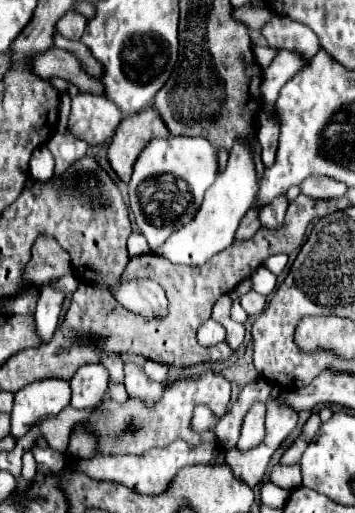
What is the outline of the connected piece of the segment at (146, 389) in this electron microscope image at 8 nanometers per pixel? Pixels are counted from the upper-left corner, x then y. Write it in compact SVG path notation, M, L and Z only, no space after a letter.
M126 364L124 372L126 372L124 386L126 386L126 392L130 398L140 398L144 404L148 404L148 408L152 408L156 404L156 400L162 398L166 384L158 384L158 382L148 380L142 372L142 366Z

